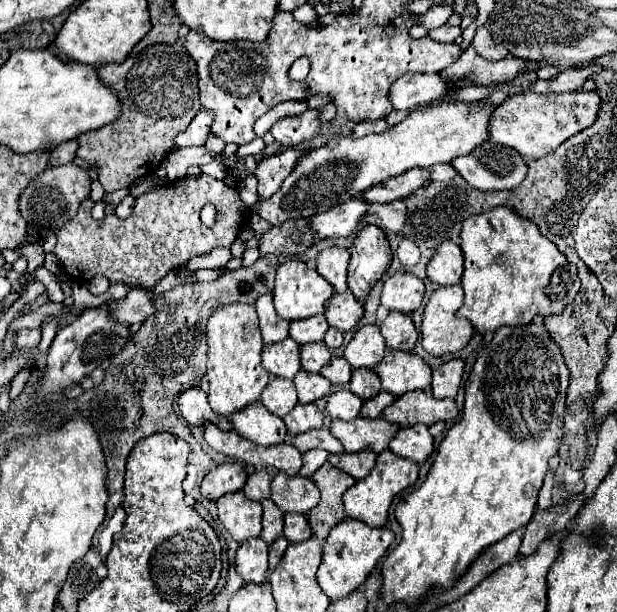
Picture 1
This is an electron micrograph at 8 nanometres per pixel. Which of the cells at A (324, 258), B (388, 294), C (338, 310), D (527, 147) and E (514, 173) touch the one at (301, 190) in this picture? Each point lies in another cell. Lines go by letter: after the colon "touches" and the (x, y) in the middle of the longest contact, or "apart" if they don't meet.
A: apart
B: apart
C: apart
D: touches (488, 123)
E: touches (469, 152)

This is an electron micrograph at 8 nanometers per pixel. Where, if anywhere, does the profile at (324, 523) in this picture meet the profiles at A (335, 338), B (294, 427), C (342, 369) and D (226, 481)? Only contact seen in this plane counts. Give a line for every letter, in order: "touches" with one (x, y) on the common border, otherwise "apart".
A: apart
B: apart
C: apart
D: apart

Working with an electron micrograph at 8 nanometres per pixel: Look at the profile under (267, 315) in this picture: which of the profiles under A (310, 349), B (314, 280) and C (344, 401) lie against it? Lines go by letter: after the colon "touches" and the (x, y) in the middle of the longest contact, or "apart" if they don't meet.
A: apart
B: touches (275, 310)
C: apart

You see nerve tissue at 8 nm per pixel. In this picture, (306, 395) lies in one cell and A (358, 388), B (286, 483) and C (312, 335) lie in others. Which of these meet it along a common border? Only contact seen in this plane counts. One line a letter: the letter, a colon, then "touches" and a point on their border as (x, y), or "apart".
A: apart
B: apart
C: apart

